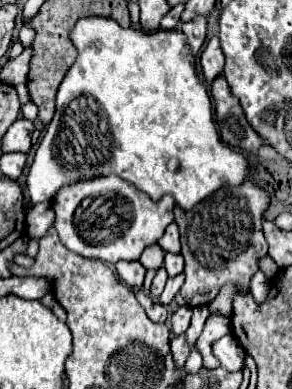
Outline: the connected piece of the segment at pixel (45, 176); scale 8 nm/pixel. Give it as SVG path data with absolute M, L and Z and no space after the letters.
M85 17L79 19L71 31L71 43L77 49L77 63L71 65L71 69L67 71L59 91L57 91L57 111L55 117L51 119L51 123L47 125L45 137L35 153L35 159L29 167L29 177L27 177L27 191L29 191L29 207L37 205L37 203L49 203L55 193L67 185L67 183L75 183L79 179L91 179L91 177L99 177L99 175L107 175L107 173L115 173L117 177L133 183L139 191L147 193L151 199L161 199L165 193L171 193L177 201L179 207L183 209L191 209L195 207L199 201L203 201L205 197L209 197L211 193L215 193L221 185L241 185L243 179L249 177L249 165L245 161L243 155L231 151L217 135L213 117L211 117L211 99L207 95L205 85L199 81L197 71L195 71L195 55L191 53L187 39L183 35L183 31L139 31L133 27L121 27L115 19L111 17Z

